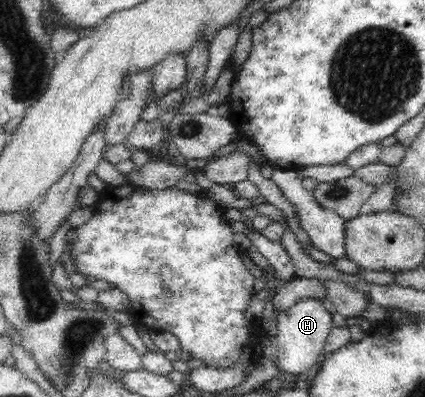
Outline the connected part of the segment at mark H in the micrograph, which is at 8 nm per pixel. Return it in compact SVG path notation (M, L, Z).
M305 298L297 302L278 317L277 348L281 370L288 375L295 375L304 381L316 370L325 355L324 344L331 332L332 314L317 299Z

